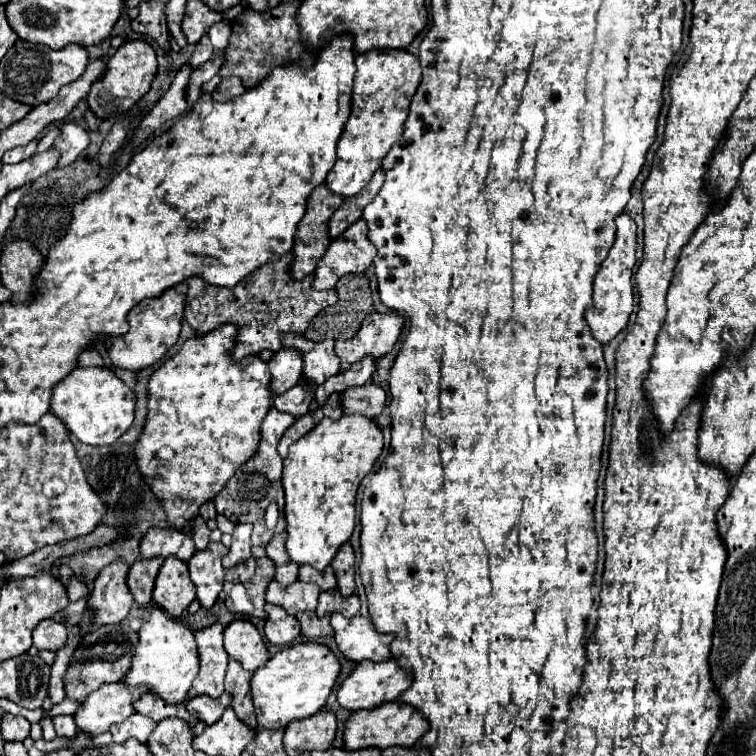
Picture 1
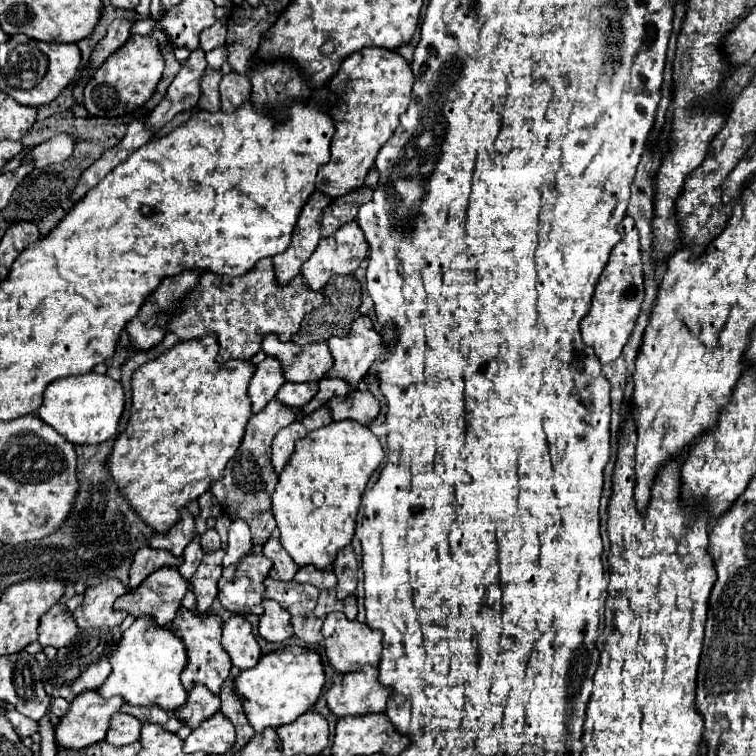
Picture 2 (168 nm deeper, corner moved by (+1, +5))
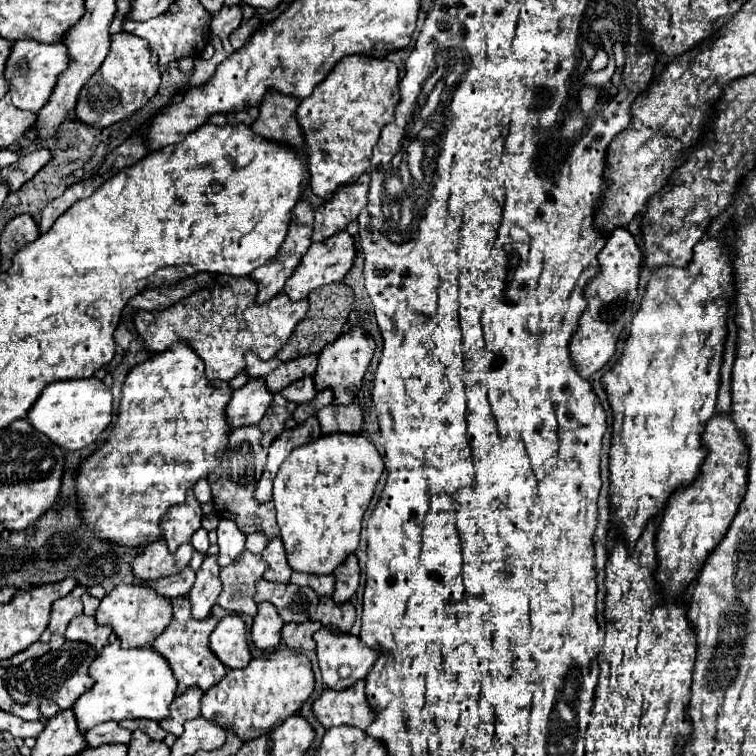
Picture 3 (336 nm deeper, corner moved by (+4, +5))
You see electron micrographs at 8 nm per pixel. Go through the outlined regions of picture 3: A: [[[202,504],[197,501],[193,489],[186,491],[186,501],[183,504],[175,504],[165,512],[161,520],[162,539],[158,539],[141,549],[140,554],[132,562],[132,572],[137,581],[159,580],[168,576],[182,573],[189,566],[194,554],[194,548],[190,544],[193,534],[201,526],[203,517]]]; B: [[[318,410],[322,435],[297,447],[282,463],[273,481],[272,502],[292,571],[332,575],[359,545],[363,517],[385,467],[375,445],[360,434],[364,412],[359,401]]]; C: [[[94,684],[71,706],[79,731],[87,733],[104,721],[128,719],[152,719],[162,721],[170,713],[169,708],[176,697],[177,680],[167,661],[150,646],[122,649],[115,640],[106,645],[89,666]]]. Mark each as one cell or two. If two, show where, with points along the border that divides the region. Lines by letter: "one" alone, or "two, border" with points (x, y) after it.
A: two, border (163, 537), (167, 548), (172, 553), (181, 544), (189, 544)
B: two, border (322, 434), (338, 431), (359, 434)
C: one

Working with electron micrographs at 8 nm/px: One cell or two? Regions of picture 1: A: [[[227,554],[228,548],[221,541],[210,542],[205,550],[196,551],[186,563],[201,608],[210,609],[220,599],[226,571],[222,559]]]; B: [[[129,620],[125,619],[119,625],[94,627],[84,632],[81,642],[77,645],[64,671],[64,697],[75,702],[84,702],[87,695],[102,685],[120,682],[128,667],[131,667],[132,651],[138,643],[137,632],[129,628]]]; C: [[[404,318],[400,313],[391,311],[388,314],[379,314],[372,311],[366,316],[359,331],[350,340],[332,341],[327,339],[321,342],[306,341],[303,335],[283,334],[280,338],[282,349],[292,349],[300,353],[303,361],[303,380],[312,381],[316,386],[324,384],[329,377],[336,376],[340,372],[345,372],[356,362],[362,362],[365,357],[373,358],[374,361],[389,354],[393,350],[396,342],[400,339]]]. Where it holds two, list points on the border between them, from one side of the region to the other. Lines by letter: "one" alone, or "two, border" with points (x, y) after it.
A: one
B: one
C: two, border (335, 341), (333, 348), (334, 353), (339, 359), (340, 371)

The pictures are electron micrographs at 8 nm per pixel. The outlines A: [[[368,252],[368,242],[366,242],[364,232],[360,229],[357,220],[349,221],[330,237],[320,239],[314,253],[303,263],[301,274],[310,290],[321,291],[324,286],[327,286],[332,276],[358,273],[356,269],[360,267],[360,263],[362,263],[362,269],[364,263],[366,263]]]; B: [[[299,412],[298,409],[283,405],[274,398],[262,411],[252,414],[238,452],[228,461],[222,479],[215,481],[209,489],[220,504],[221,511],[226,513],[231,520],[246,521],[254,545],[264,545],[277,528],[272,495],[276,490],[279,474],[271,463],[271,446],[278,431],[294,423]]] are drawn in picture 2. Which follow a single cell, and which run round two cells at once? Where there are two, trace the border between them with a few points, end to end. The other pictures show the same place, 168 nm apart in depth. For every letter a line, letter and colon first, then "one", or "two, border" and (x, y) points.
A: one
B: one

